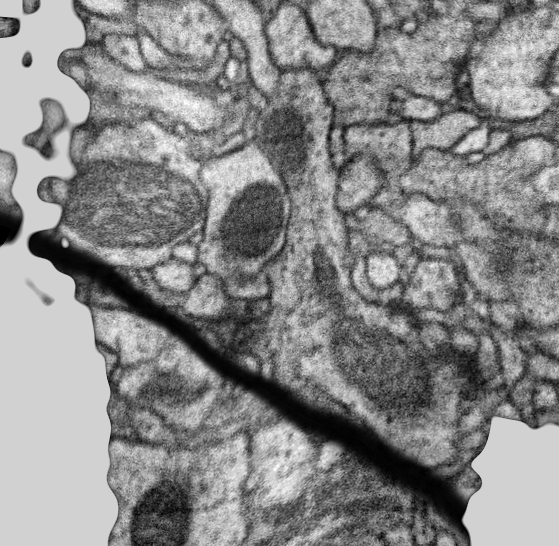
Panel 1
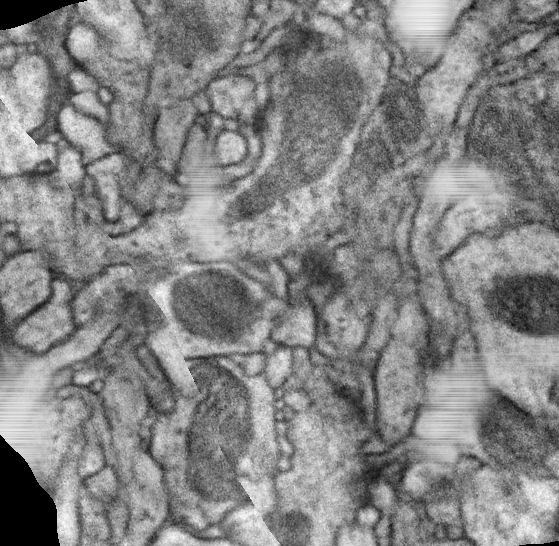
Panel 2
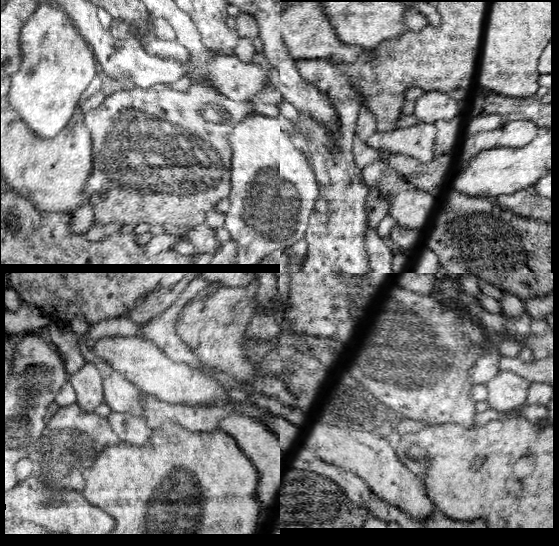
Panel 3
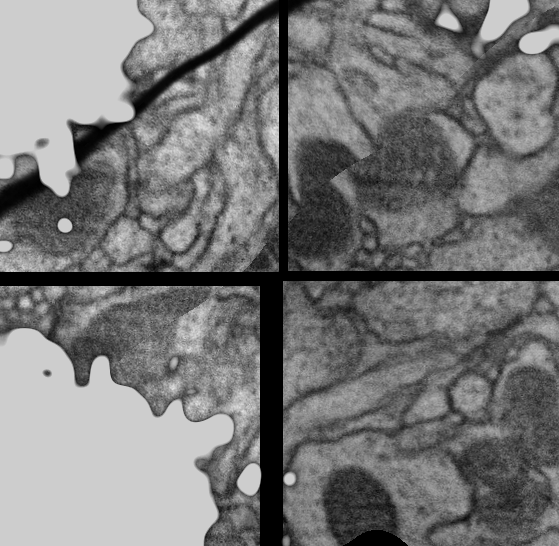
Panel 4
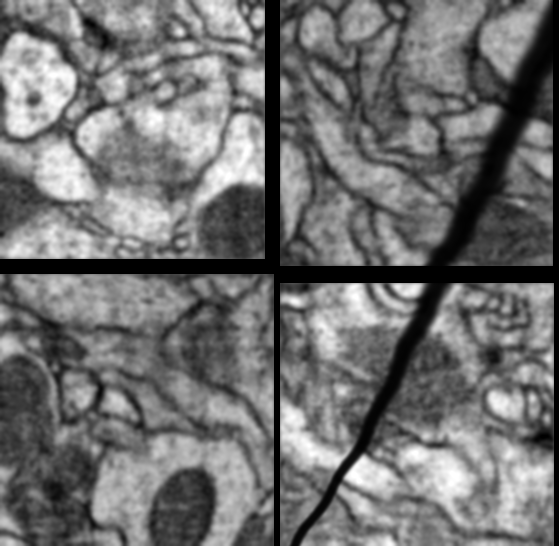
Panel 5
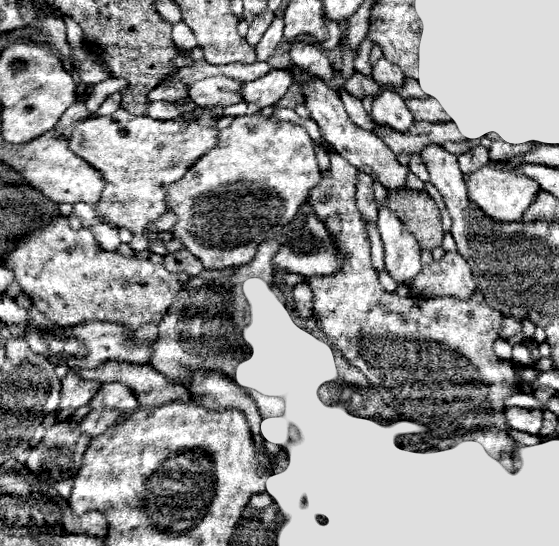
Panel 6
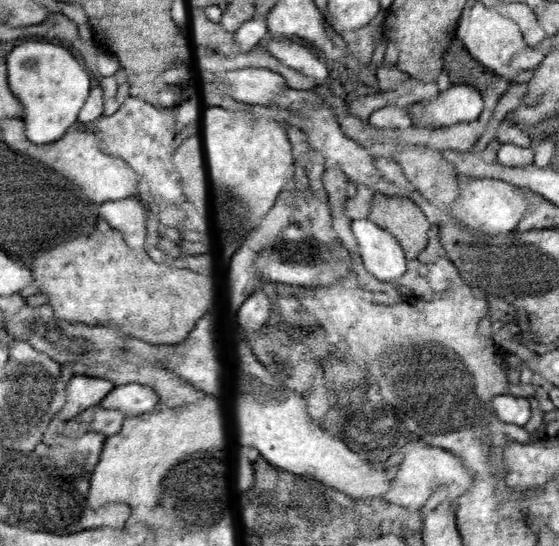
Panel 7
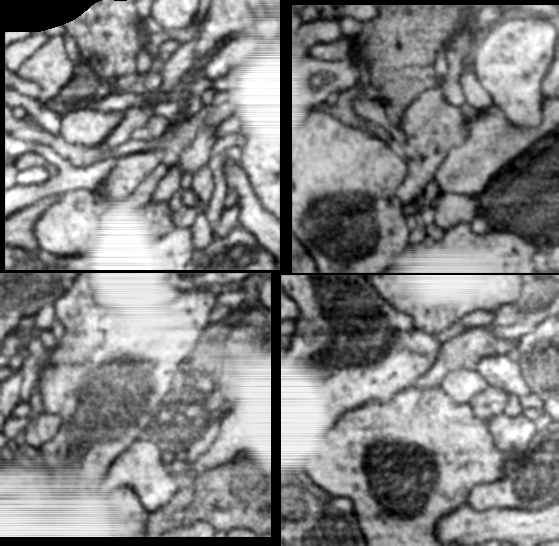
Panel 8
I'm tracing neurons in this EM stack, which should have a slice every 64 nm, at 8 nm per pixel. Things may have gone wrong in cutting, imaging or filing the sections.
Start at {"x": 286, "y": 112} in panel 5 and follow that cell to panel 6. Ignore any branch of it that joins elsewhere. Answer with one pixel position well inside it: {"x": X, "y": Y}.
{"x": 294, "y": 98}

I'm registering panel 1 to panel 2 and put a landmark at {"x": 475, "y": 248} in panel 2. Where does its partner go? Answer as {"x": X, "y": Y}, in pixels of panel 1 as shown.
{"x": 241, "y": 463}

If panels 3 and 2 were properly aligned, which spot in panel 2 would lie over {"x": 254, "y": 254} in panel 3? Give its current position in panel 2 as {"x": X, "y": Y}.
{"x": 276, "y": 308}

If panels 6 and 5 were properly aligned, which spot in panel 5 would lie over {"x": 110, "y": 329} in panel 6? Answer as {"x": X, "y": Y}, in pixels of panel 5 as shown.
{"x": 107, "y": 335}

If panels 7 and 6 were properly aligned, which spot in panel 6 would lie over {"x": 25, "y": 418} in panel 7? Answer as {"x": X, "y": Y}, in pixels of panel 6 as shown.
{"x": 16, "y": 421}

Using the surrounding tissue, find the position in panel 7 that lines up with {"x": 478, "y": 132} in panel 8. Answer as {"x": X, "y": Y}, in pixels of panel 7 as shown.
{"x": 94, "y": 143}

